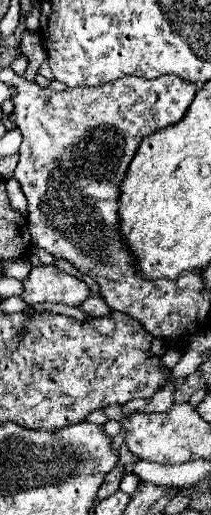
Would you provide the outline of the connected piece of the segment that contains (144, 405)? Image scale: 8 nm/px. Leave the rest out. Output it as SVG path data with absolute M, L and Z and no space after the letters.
M173 378L169 384L165 384L163 390L159 390L155 396L151 398L139 398L139 400L131 400L125 404L125 408L129 412L167 412L173 406L173 394L175 394L175 384L177 380Z

